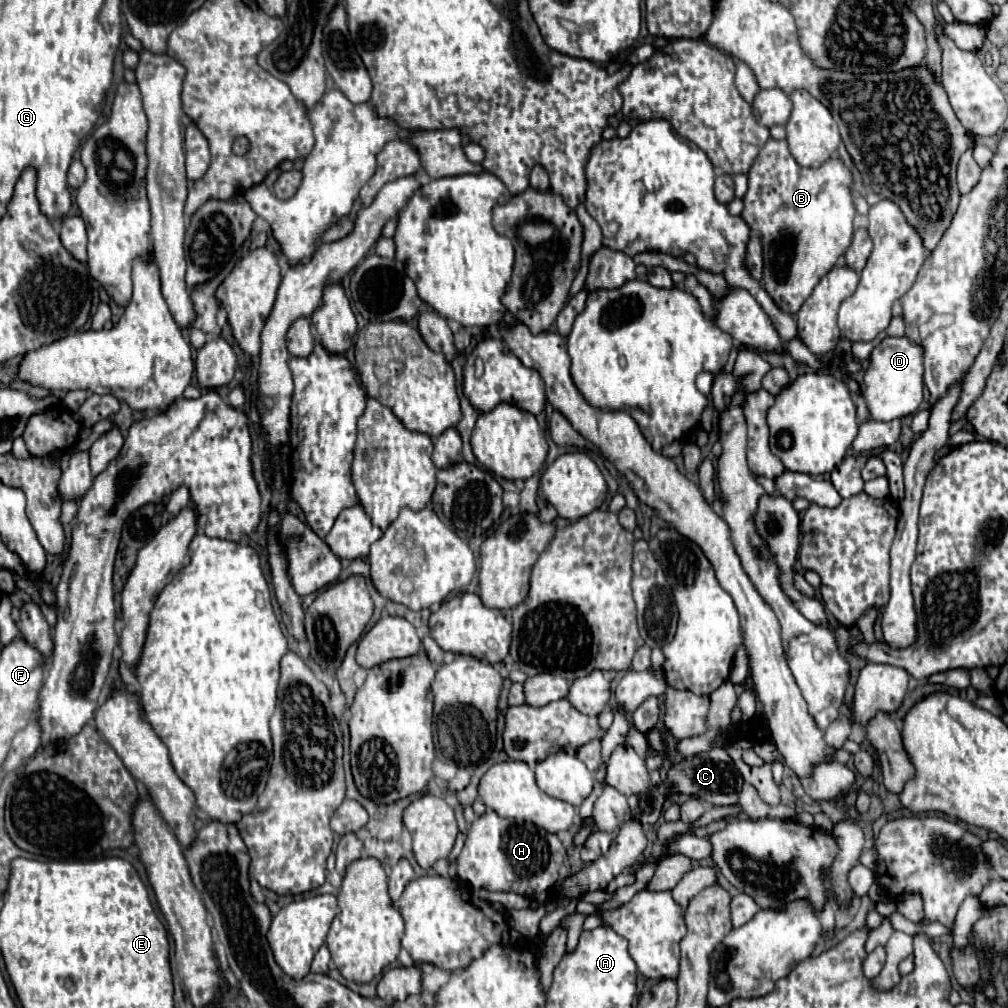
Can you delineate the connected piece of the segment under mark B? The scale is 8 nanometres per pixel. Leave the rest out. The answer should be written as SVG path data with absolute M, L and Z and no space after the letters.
M770 138L756 156L748 172L748 192L744 196L742 218L754 232L760 234L764 254L764 288L784 312L796 314L804 304L804 300L812 294L820 278L834 268L836 260L852 244L854 234L852 222L856 216L856 208L850 186L852 186L852 172L838 156L828 158L820 168L804 168L792 158L786 140L774 138Z

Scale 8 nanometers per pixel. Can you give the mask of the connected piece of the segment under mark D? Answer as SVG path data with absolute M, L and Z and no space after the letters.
M884 338L880 346L874 348L870 356L870 366L864 374L862 394L868 402L868 412L874 420L890 422L894 418L902 418L918 412L924 398L924 382L922 382L922 348L912 344L908 338Z

